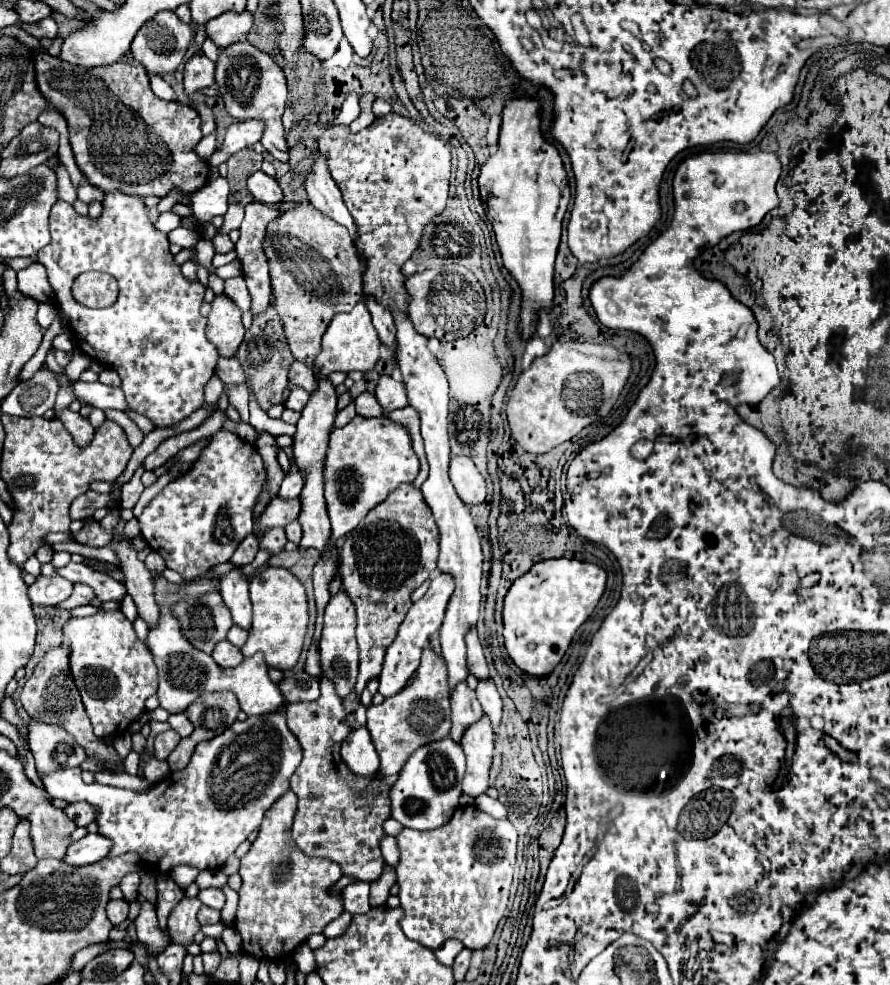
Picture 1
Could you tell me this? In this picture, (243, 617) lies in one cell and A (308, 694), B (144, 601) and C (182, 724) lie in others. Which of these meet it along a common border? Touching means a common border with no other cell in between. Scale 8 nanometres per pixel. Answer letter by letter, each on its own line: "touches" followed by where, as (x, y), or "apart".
A: apart
B: apart
C: apart

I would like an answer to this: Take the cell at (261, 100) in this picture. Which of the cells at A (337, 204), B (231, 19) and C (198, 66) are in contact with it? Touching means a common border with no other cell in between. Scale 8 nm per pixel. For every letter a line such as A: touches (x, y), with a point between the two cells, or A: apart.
A: apart
B: touches (232, 44)
C: touches (214, 75)

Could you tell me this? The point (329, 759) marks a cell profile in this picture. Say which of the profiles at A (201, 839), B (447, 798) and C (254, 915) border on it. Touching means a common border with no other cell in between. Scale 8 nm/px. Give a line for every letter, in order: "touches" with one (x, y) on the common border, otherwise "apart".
A: touches (298, 743)
B: touches (390, 801)
C: touches (299, 847)

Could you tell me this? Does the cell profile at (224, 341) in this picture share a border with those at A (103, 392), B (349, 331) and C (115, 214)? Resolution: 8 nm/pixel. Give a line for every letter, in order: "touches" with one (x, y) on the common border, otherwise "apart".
A: apart
B: apart
C: touches (208, 339)

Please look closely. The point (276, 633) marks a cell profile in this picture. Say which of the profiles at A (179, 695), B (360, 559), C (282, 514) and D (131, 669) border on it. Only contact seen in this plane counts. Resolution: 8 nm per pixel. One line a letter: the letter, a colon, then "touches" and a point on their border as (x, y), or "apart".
A: touches (263, 656)
B: apart
C: apart
D: apart

